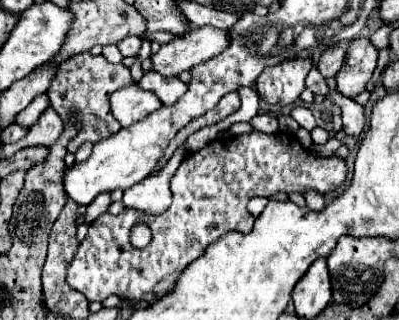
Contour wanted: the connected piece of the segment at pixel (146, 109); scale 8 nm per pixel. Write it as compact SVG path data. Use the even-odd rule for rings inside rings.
M127 85L111 95L111 113L121 123L121 127L133 125L135 121L143 121L143 117L149 117L155 109L159 109L163 103L149 91L139 89L139 85Z

